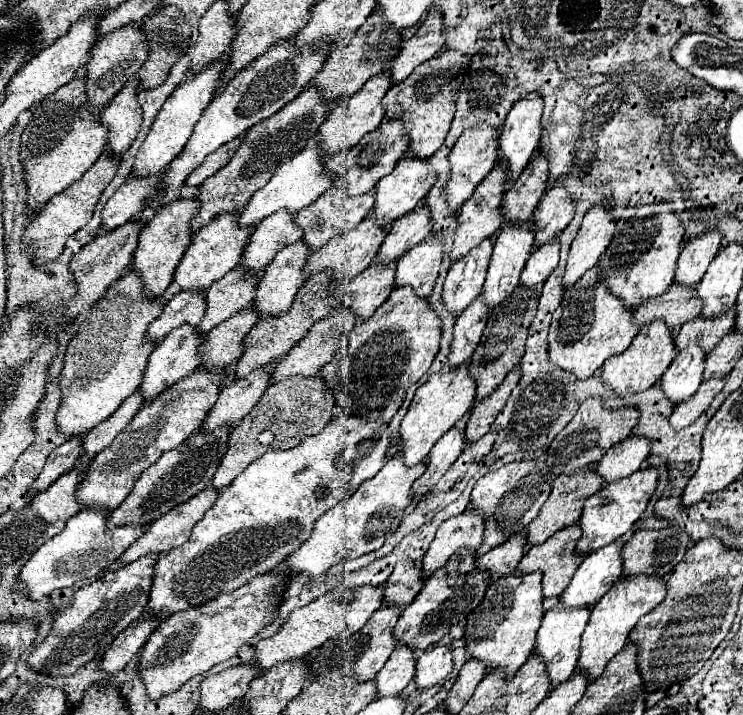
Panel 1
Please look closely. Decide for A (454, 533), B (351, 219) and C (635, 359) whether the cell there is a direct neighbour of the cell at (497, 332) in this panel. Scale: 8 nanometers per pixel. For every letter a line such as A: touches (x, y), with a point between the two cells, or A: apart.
A: apart
B: apart
C: apart

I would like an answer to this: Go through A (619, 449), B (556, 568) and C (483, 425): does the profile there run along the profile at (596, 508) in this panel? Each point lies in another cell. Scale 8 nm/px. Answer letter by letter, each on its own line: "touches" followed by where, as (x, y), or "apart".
A: touches (623, 477)
B: touches (577, 540)
C: apart

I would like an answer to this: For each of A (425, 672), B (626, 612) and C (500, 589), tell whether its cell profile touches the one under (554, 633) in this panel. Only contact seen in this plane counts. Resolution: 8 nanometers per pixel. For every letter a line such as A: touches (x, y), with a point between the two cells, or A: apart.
A: apart
B: touches (580, 639)
C: touches (536, 632)

